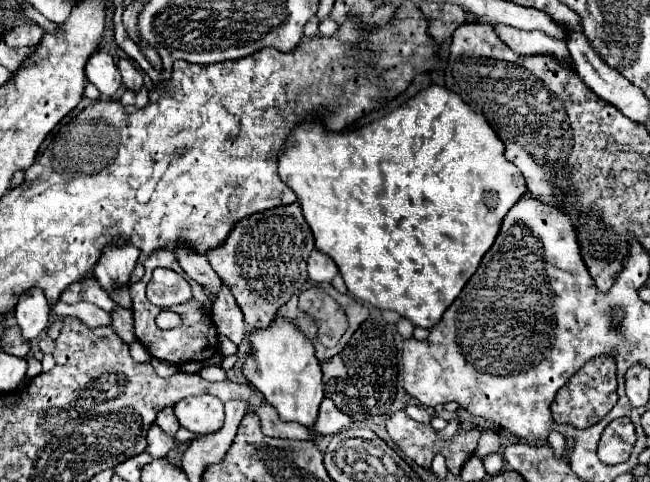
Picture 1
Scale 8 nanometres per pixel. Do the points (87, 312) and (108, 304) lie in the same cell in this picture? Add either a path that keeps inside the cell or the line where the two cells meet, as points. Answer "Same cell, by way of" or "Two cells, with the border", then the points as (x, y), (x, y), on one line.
Two cells, with the border (60, 300), (68, 304), (75, 304), (82, 301), (93, 303), (94, 305), (100, 307), (100, 309), (106, 311), (106, 313), (110, 313)

